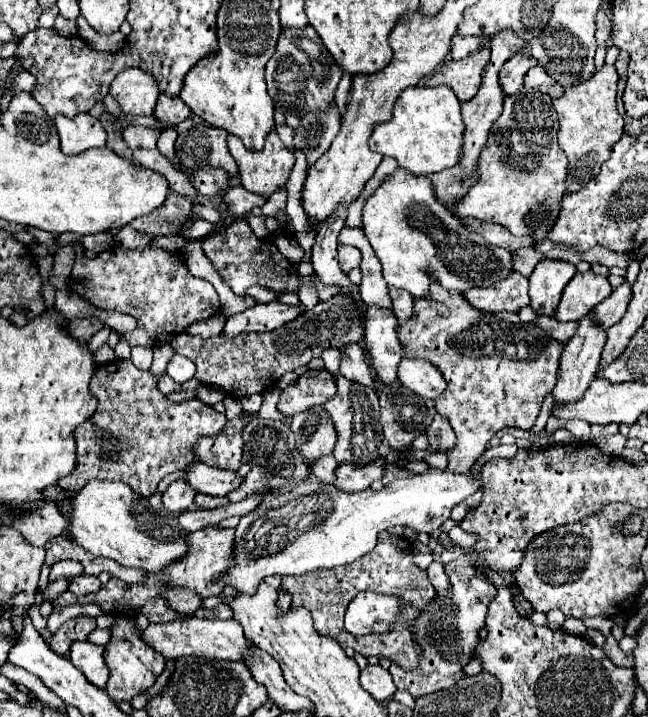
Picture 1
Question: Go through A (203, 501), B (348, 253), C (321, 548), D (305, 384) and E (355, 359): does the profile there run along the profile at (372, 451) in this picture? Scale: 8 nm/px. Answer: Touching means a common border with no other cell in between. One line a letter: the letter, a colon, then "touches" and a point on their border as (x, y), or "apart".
A: apart
B: apart
C: apart
D: touches (335, 392)
E: touches (355, 382)

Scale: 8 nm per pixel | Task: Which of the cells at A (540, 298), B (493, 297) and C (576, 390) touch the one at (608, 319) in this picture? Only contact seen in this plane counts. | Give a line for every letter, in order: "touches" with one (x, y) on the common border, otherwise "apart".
A: apart
B: apart
C: touches (598, 321)

